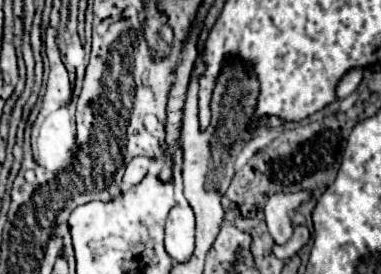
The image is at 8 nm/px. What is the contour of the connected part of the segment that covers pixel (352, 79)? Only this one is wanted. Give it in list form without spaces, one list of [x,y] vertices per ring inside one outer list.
[[[352,68],[352,70],[348,70],[348,72],[342,76],[342,80],[340,80],[338,88],[336,88],[338,98],[346,98],[350,92],[354,92],[356,86],[360,84],[360,80],[362,80],[362,68]]]

